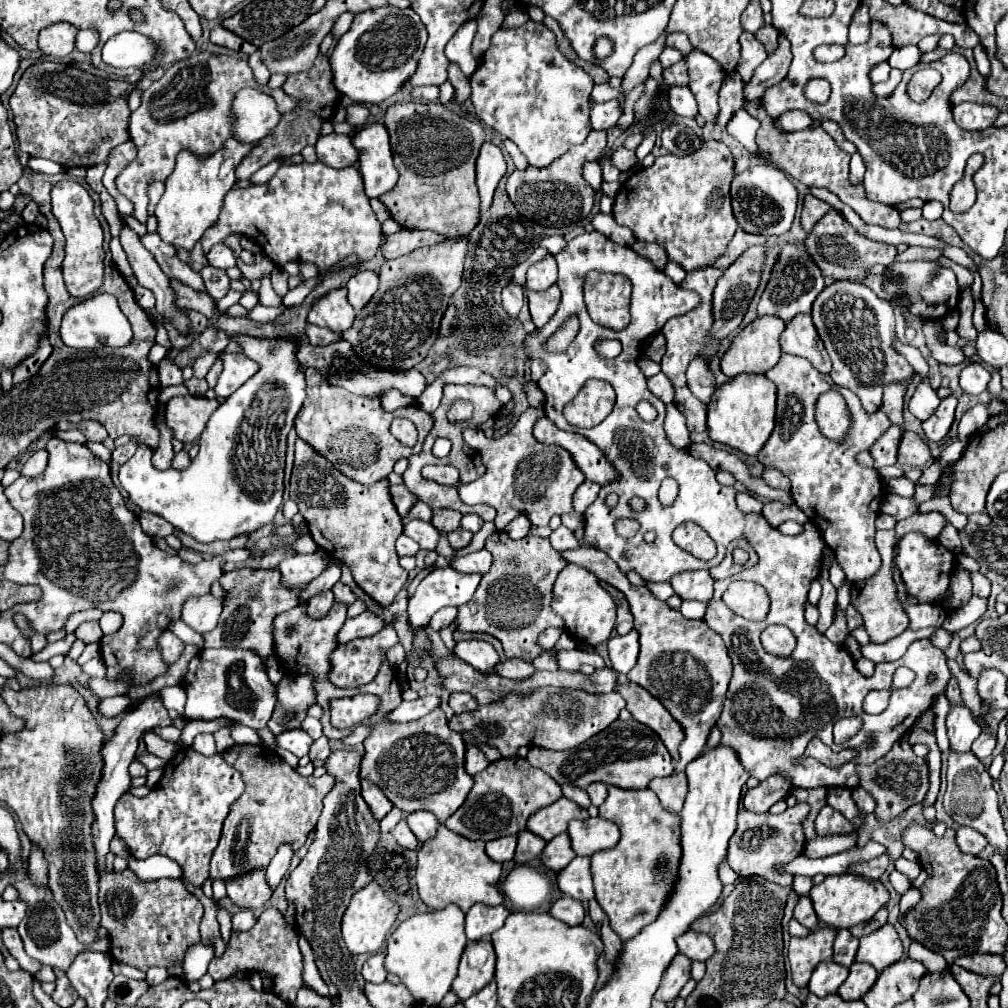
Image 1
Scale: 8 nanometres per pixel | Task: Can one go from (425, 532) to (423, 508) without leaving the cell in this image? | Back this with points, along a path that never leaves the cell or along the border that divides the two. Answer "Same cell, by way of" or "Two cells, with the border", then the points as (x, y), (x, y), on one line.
Two cells, with the border (404, 524), (407, 524), (409, 523), (409, 521), (414, 520), (423, 520), (426, 522), (430, 522)

